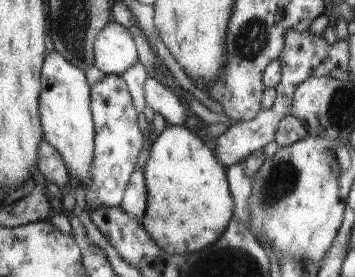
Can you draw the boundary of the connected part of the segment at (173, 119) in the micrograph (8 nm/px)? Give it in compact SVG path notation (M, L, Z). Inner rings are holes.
M154 77L143 84L146 105L163 116L168 125L184 125L192 110L168 87Z

